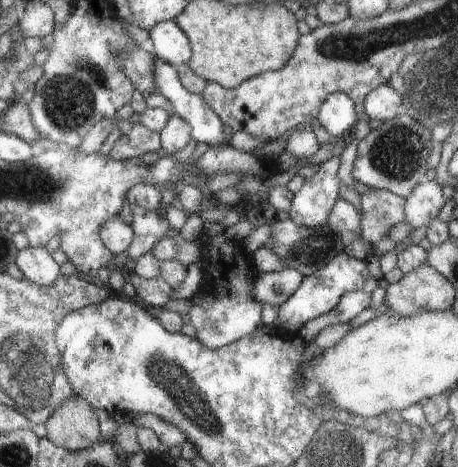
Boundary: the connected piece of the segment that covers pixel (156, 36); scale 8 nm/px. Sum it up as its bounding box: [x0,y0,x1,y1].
[148,19,191,66]

